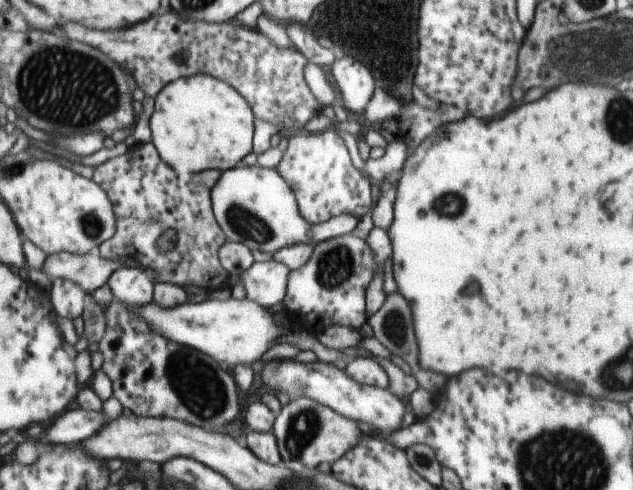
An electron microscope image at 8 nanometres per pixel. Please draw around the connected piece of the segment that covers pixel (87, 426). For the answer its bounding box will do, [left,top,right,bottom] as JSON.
[49,409,107,445]

